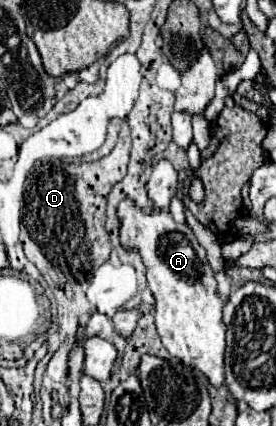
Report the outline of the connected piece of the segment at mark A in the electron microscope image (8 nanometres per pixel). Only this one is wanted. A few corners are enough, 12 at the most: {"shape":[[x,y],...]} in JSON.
{"shape":[[121,201],[165,349],[225,383],[225,301],[191,227]]}

